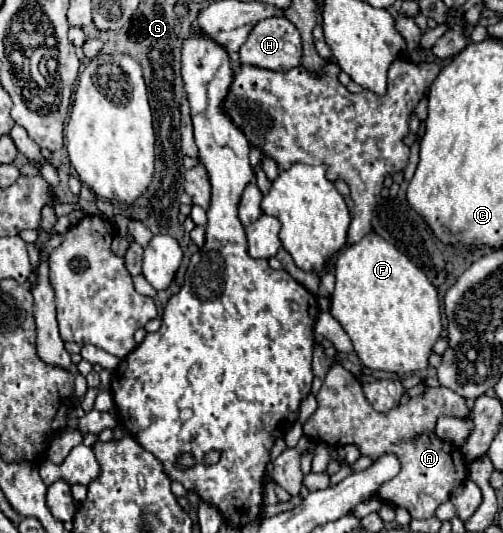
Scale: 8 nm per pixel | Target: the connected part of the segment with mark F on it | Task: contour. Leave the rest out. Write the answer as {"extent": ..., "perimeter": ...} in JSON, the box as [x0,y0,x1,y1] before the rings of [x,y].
{"extent":[329,232,443,374],"perimeter":[[[375,232],[339,252],[329,314],[349,334],[363,366],[393,374],[425,370],[431,348],[443,330],[435,286],[423,270]]]}

